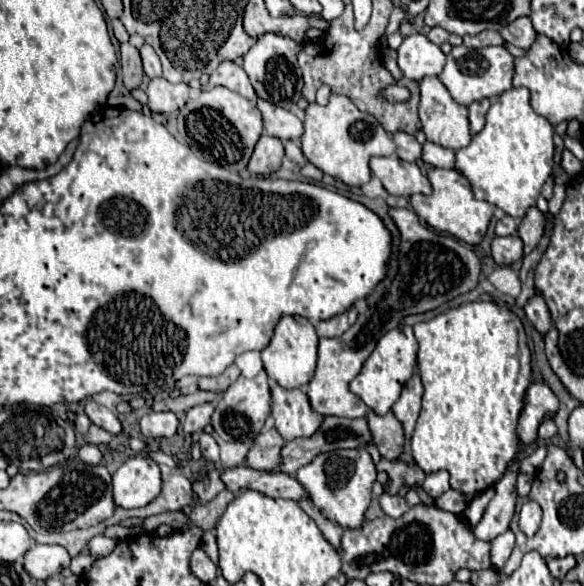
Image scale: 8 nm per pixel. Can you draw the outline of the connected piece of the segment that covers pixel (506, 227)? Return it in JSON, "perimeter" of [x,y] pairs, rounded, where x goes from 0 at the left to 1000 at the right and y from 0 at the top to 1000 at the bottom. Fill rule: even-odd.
{"perimeter":[[[865,367],[858,377],[851,377],[851,387],[848,387],[848,398],[854,404],[875,404],[875,401],[885,401],[885,377],[872,367]]]}

